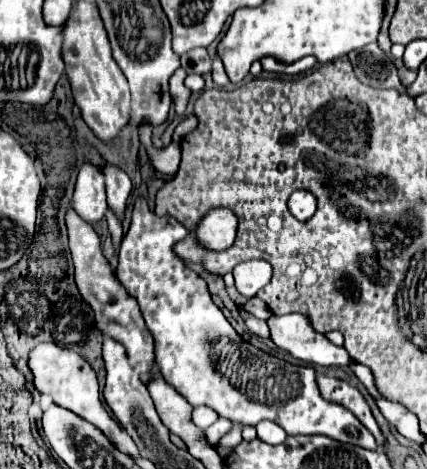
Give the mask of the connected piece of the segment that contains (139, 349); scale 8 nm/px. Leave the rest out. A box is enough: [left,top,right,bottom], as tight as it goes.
[66,209,154,383]

